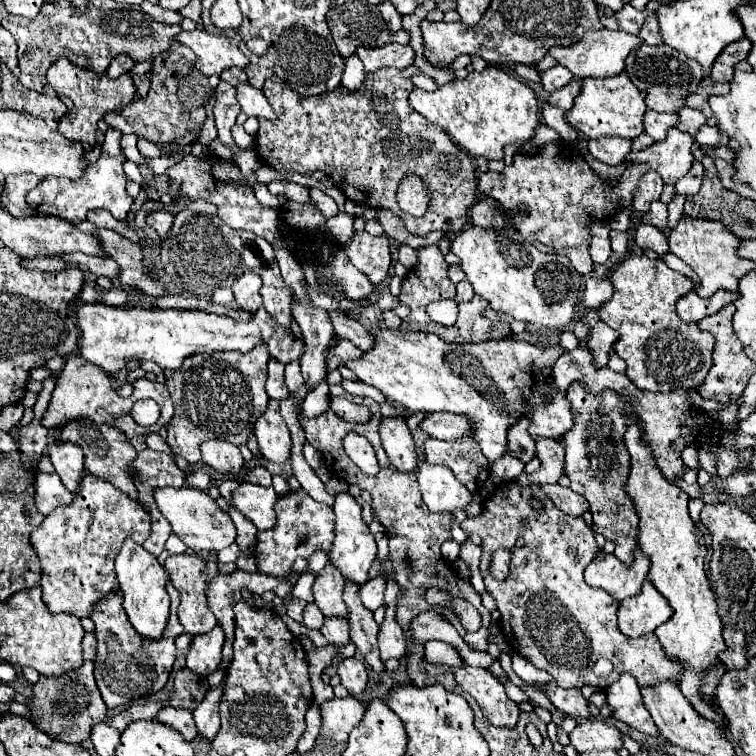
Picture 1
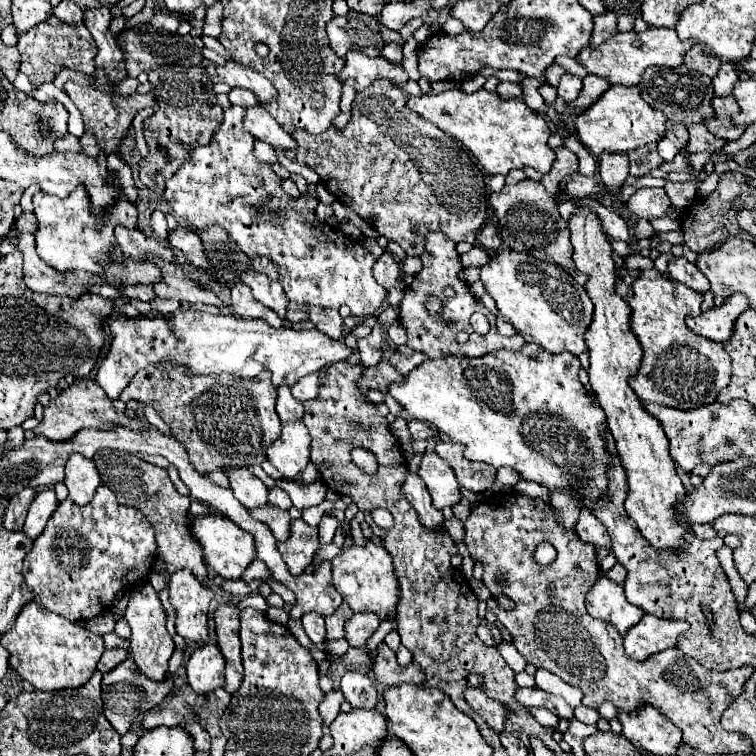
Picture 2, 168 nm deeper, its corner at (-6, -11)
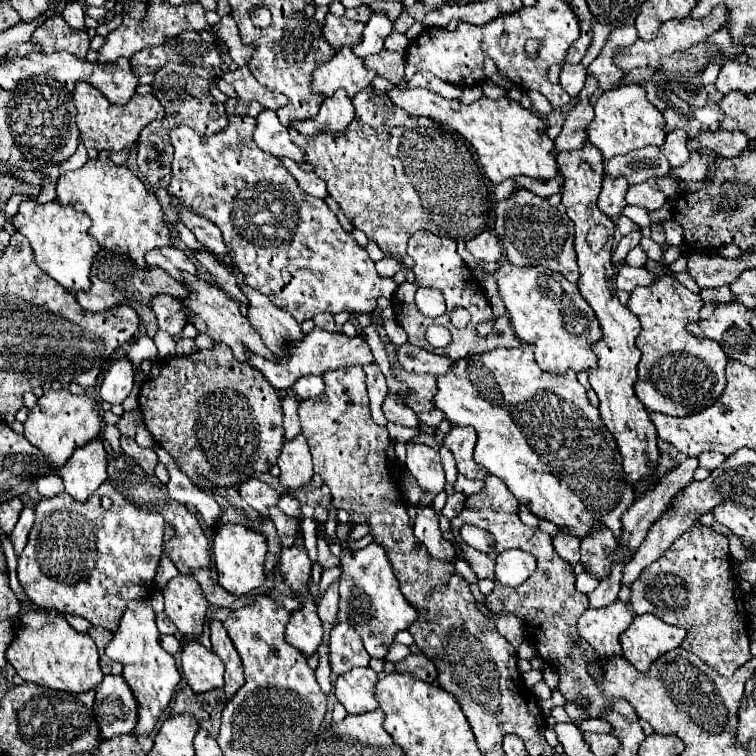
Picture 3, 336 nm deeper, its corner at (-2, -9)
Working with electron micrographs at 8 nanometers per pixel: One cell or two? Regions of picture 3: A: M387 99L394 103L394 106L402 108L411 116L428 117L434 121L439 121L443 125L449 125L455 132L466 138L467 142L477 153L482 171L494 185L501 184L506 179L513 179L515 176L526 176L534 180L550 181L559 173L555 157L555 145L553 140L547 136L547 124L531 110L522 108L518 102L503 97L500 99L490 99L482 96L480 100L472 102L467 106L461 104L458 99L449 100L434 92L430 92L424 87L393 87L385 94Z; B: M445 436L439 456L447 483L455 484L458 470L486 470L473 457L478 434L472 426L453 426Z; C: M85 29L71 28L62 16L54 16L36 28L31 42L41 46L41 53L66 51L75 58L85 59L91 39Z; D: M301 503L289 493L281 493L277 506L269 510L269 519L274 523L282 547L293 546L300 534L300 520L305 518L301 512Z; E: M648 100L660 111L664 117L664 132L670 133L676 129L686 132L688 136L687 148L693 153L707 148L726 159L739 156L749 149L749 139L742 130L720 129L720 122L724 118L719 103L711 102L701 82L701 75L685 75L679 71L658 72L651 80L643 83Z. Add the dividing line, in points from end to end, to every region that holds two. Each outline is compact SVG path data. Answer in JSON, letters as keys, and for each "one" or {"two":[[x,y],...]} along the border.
{"A":"one","B":{"two":[[443,445],[453,454],[457,470]]},"C":"one","D":{"two":[[276,507],[279,507],[299,521]]},"E":{"two":[[719,129],[703,130],[692,139],[689,139]]}}

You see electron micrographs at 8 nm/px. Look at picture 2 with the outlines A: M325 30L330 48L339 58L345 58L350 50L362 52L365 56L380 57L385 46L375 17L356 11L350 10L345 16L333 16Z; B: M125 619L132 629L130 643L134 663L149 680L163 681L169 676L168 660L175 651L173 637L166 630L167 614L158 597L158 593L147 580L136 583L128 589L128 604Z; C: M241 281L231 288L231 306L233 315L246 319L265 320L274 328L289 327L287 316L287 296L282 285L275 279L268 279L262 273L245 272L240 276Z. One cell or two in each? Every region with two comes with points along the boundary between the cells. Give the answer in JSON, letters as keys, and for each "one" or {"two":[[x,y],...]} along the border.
{"A":"one","B":"one","C":{"two":[[240,281],[250,288],[251,293],[261,303],[268,306],[280,318],[285,319]]}}

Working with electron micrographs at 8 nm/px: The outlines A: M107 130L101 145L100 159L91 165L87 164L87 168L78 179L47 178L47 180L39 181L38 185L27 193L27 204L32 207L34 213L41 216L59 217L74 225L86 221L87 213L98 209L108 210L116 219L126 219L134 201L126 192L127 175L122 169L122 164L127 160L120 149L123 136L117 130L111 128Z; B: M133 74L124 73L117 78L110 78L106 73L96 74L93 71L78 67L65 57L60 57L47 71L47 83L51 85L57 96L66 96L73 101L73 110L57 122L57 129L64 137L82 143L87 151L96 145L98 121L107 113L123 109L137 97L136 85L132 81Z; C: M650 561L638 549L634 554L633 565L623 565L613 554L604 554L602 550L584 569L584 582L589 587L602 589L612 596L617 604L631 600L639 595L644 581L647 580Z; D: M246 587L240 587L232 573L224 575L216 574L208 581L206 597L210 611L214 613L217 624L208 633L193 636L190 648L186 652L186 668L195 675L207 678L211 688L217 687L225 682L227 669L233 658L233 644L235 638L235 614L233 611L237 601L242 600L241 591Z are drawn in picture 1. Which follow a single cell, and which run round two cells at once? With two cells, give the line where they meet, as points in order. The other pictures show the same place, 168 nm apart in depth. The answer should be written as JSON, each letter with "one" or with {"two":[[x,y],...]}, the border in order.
{"A":"one","B":"one","C":"one","D":{"two":[[218,624],[224,635],[221,649],[222,657],[217,667],[206,677]]}}

